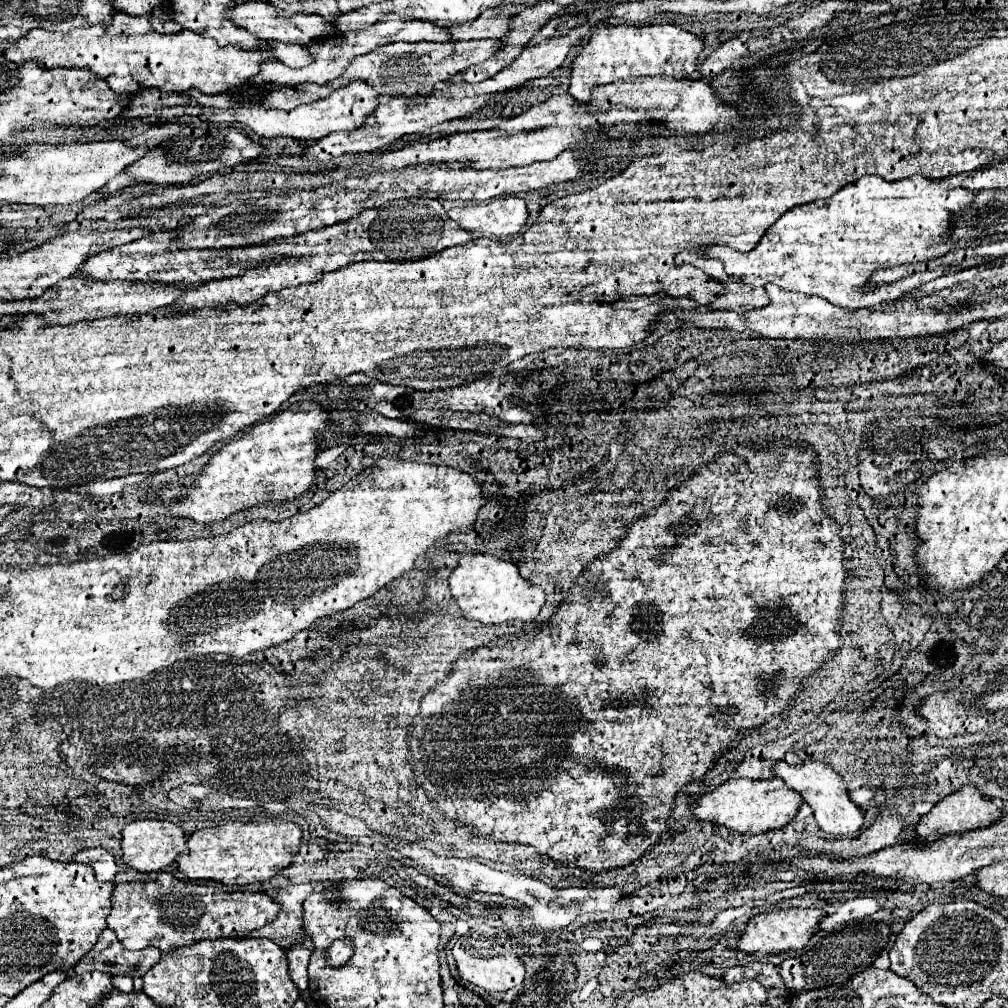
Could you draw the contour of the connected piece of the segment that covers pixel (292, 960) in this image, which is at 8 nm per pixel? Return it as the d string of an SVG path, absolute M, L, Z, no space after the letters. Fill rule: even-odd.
M306 937L306 943L302 947L290 947L286 951L288 955L288 963L290 963L290 973L292 973L292 981L296 983L296 987L300 991L308 989L308 975L306 975L306 967L308 967L308 957L310 957L310 947L312 941L310 937Z

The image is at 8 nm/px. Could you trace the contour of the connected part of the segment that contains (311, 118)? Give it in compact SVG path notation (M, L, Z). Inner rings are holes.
M354 81L346 87L340 87L332 91L328 97L318 99L314 103L300 105L290 111L278 111L278 109L260 109L260 107L240 107L240 109L214 109L214 107L202 107L202 113L198 115L200 121L206 121L214 127L240 123L240 129L250 139L260 137L292 137L292 139L304 139L304 141L316 141L320 137L326 137L336 131L352 131L358 129L364 119L376 109L378 105L378 93L370 89L362 81Z

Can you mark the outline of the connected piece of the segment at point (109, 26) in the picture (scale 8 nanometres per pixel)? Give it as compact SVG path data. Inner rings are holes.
M124 13L112 15L106 23L92 27L76 27L68 33L56 33L46 29L34 29L16 45L8 45L6 57L14 63L38 59L50 61L50 67L88 67L96 75L104 77L116 93L136 93L144 87L158 87L162 91L184 93L188 89L200 89L214 95L240 87L248 77L258 73L260 61L274 57L288 67L304 67L310 57L302 45L284 45L268 41L270 51L242 51L238 47L218 47L216 41L194 31L180 31L176 35L160 35L152 29L146 17L128 17Z

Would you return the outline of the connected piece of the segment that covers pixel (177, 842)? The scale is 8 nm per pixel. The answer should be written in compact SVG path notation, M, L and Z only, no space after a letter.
M142 819L142 821L132 821L124 827L120 845L122 845L122 859L128 867L140 873L152 873L152 871L162 871L164 867L172 865L178 853L186 853L186 835L174 823Z

